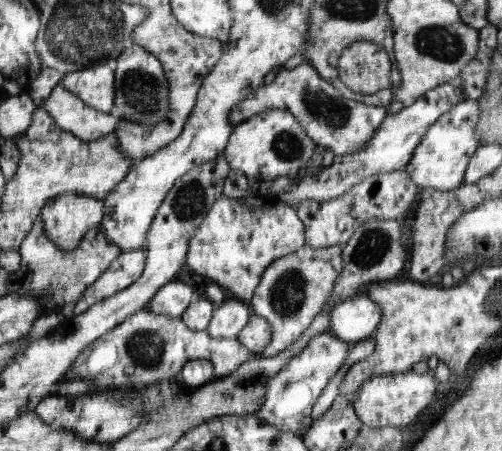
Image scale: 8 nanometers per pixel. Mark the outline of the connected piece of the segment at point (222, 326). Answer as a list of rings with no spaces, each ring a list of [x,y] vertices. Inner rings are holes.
[[[237,299],[226,301],[214,309],[206,332],[212,339],[238,339],[250,320],[247,303]]]

